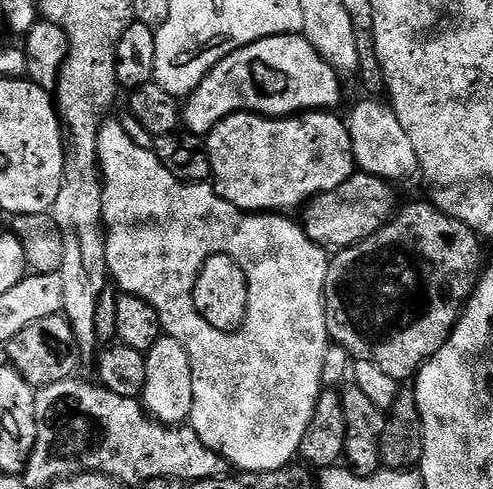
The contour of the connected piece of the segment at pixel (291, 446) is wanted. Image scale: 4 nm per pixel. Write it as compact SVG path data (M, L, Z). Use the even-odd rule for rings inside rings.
M106 121L101 125L99 133L99 163L101 164L101 180L103 181L103 217L105 218L105 244L107 245L107 265L112 282L124 294L134 295L151 304L155 313L159 313L162 332L168 338L179 341L183 349L187 349L187 357L191 361L193 370L193 404L187 423L193 428L193 432L211 449L218 457L225 460L230 468L238 467L241 473L268 473L270 471L283 471L290 466L289 463L301 454L301 446L305 444L310 427L313 426L313 418L317 412L317 402L321 399L325 379L325 358L329 355L331 340L329 338L329 326L325 316L325 296L329 283L329 259L330 256L319 245L305 236L304 226L292 223L292 218L281 213L246 213L235 205L223 201L217 196L216 190L209 183L180 183L171 172L159 161L159 157L153 150L139 149L131 137L123 129L120 121ZM216 255L231 257L243 269L249 286L249 309L246 313L246 321L239 331L220 332L210 322L205 321L196 309L195 285L200 277L205 262Z

